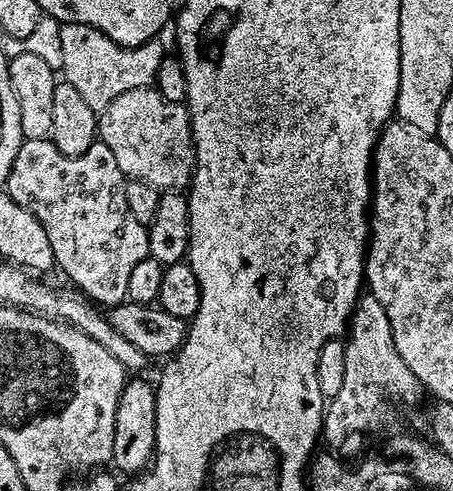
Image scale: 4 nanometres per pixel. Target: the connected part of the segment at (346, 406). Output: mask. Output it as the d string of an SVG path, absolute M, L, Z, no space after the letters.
M363 294L358 297L358 305L354 308L354 314L348 321L348 335L346 340L346 353L342 356L342 381L334 392L334 397L329 397L324 408L322 419L322 436L327 449L335 453L354 452L362 444L362 432L374 432L378 428L378 412L386 408L386 404L414 404L421 396L424 396L424 385L408 370L408 362L400 358L400 350L394 345L392 334L392 322L388 322L388 314L384 314L384 306L376 297Z

